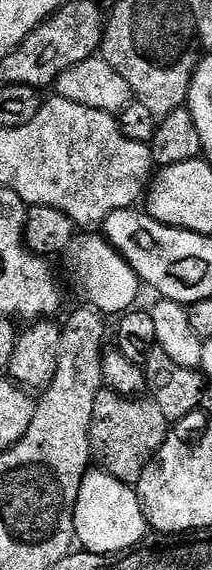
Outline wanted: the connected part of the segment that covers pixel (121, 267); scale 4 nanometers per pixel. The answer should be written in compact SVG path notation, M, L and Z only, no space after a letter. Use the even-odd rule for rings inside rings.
M87 232L82 236L76 237L69 247L69 253L66 255L67 266L75 273L75 282L79 285L79 290L83 293L83 298L90 309L104 315L114 316L122 315L130 311L135 302L135 297L141 291L139 277L133 272L129 265L120 254L106 242L101 236L94 238L94 233Z

